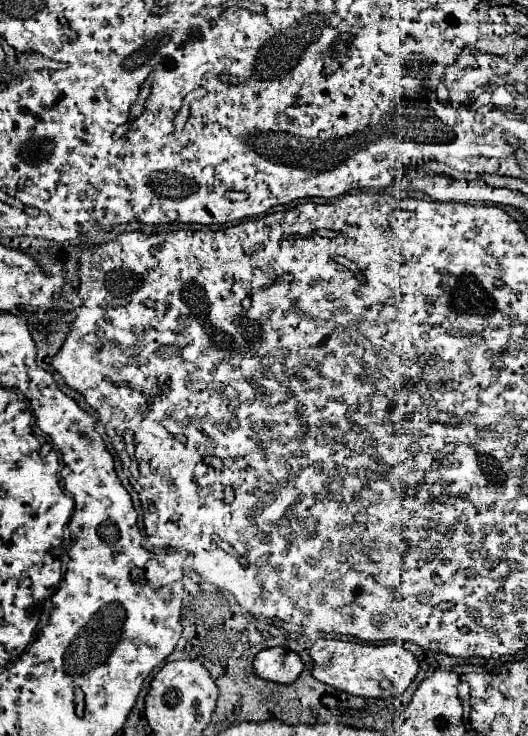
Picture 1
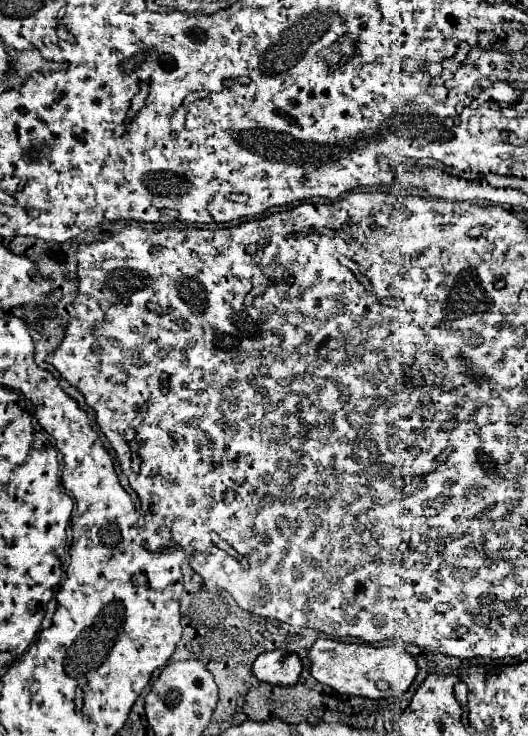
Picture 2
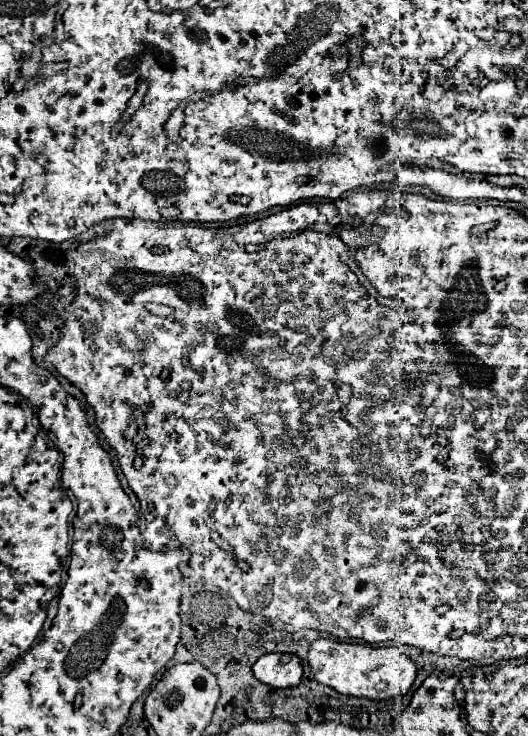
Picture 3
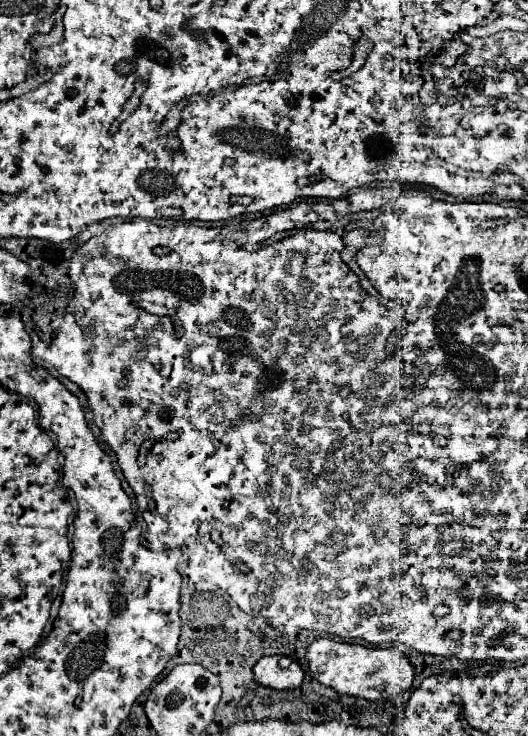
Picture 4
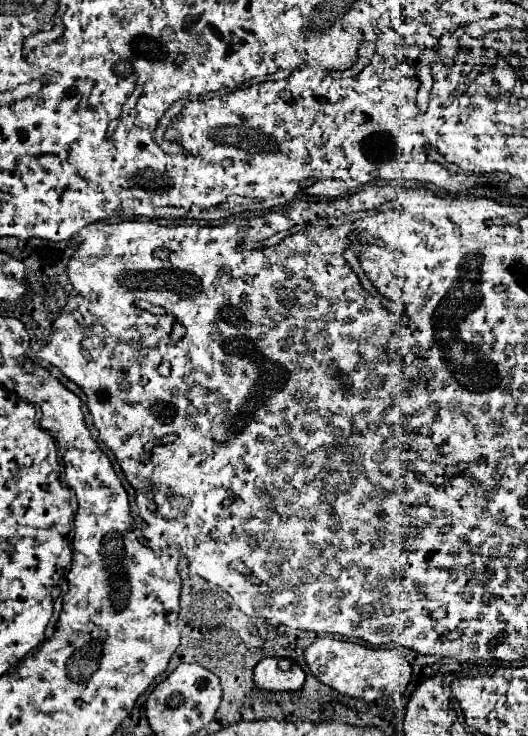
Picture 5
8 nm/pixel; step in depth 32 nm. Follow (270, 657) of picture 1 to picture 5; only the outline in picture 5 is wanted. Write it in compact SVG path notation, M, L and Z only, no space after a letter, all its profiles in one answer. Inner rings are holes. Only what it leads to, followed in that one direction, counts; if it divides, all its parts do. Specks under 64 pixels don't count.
M262 658L254 666L254 682L262 690L272 690L272 692L288 692L288 690L300 690L304 684L306 674L302 668L292 662L288 670L282 670L278 666L278 658Z

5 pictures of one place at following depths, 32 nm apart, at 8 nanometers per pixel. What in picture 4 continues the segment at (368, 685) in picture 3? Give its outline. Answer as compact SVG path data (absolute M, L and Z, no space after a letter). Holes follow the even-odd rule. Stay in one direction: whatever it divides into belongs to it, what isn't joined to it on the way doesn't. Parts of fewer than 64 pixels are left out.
M318 638L310 644L306 660L310 664L312 676L320 684L330 686L340 694L360 696L366 700L380 700L402 694L412 686L414 680L414 666L398 648L366 648L342 640Z

